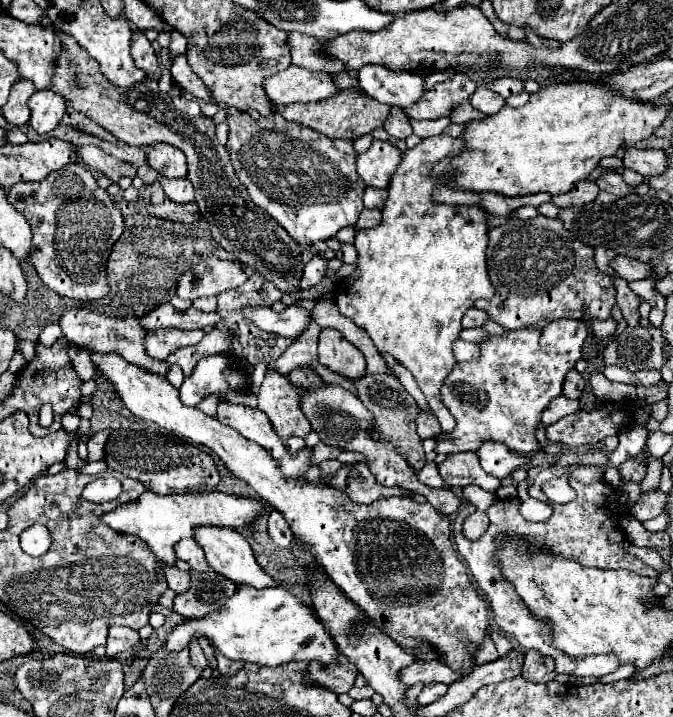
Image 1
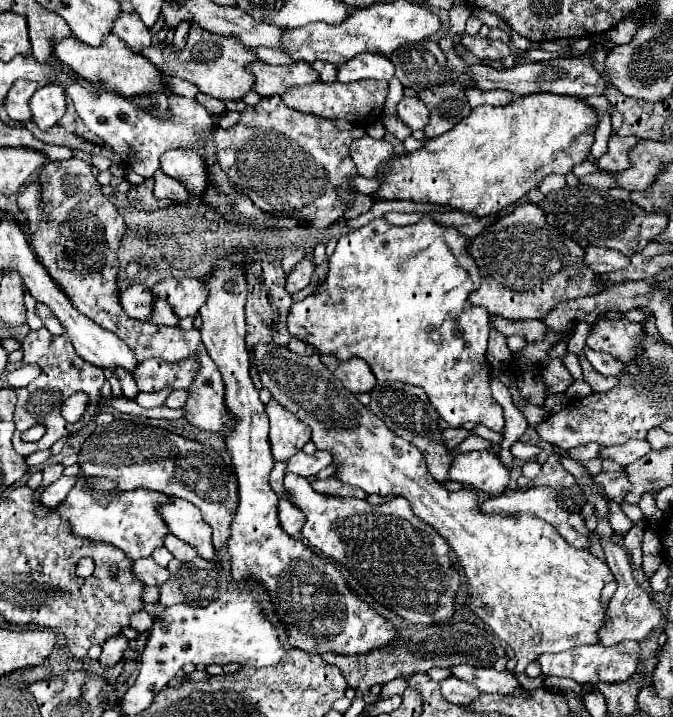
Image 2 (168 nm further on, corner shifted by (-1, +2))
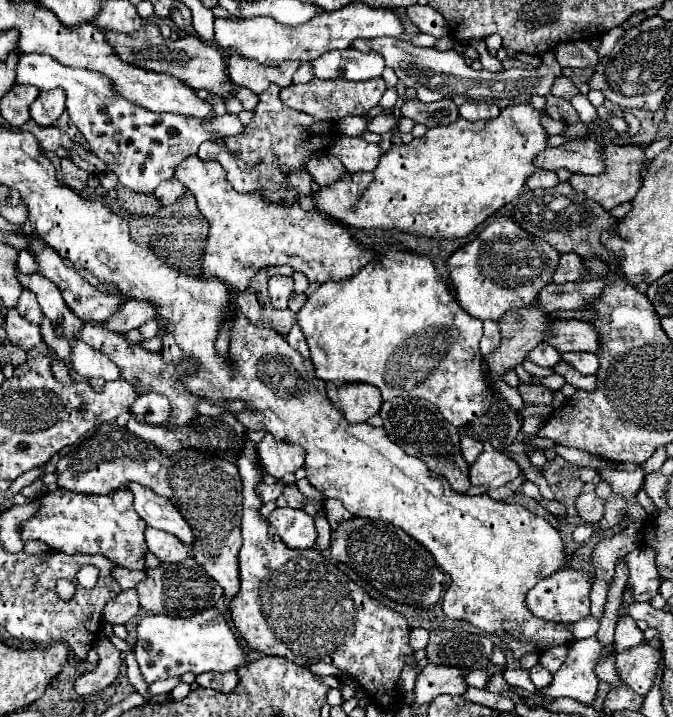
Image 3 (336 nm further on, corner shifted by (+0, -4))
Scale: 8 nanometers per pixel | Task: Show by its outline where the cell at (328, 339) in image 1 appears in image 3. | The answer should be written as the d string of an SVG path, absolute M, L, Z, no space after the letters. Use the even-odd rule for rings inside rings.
M326 382L326 390L328 398L336 402L336 408L344 412L348 422L366 422L370 416L378 414L382 404L380 390L364 382L344 382L344 384Z

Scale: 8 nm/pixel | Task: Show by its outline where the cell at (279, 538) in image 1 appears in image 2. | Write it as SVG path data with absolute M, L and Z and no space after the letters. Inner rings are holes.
M285 498L279 500L277 510L279 510L281 528L283 528L289 536L299 536L303 524L305 524L305 514L303 514L299 508L293 508L293 504L289 504L289 500L285 500Z

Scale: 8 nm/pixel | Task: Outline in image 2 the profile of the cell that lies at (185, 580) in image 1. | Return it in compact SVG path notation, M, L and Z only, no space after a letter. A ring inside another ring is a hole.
M141 558L133 562L131 570L133 576L137 576L137 580L141 580L145 586L161 586L169 578L167 568L161 568L153 558Z

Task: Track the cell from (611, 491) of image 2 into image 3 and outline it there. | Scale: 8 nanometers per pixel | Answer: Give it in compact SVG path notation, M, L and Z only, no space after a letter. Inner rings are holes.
M596 492L580 494L576 498L576 510L584 522L598 522L604 516L604 502Z

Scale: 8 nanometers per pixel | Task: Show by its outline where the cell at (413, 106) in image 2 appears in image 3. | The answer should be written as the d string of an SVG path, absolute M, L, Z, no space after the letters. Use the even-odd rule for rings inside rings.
M378 114L368 120L368 130L376 132L376 134L394 132L398 128L398 120L400 120L400 116L396 116L396 114Z

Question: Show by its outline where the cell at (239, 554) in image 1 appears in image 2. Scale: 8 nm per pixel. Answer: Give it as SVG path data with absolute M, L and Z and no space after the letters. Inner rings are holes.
M173 496L167 504L159 504L157 514L161 514L161 520L165 520L169 532L191 544L201 558L219 562L219 556L211 542L211 528L209 524L205 524L199 508L195 508L187 500Z

